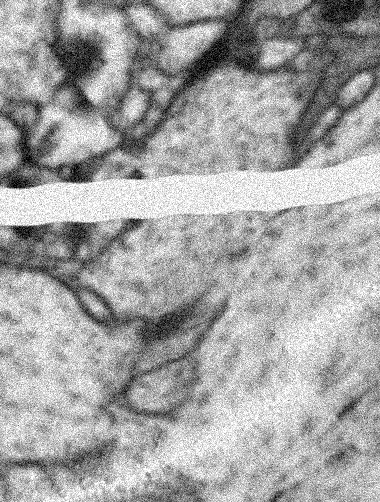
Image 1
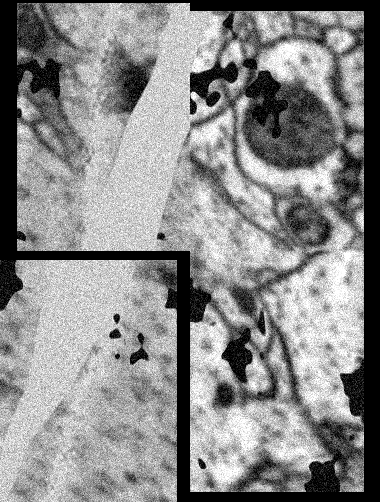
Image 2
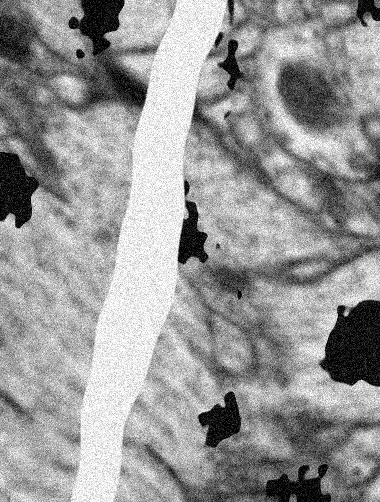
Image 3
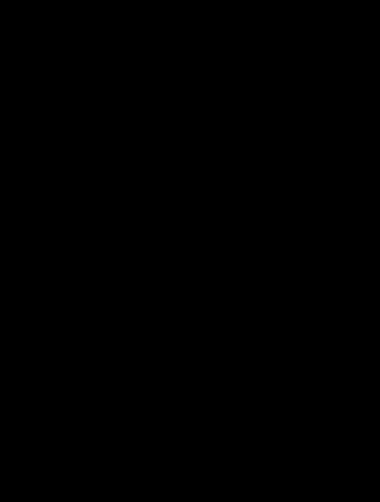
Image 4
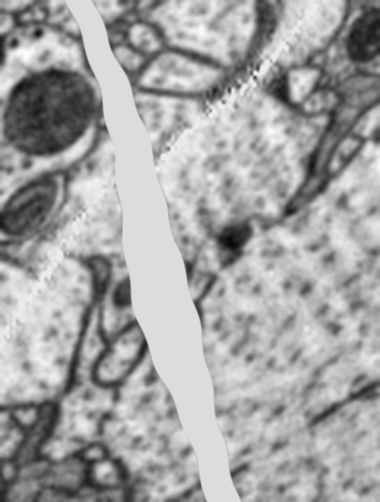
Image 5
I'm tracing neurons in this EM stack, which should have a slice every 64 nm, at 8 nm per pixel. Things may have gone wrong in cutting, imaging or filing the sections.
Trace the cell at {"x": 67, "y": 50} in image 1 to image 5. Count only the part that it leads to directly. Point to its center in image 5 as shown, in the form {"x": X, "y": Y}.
{"x": 45, "y": 107}

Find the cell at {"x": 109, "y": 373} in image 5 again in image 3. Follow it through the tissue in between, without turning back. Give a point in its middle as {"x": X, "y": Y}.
{"x": 230, "y": 348}

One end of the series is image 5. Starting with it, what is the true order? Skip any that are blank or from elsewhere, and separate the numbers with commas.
5, 2, 3, 1

